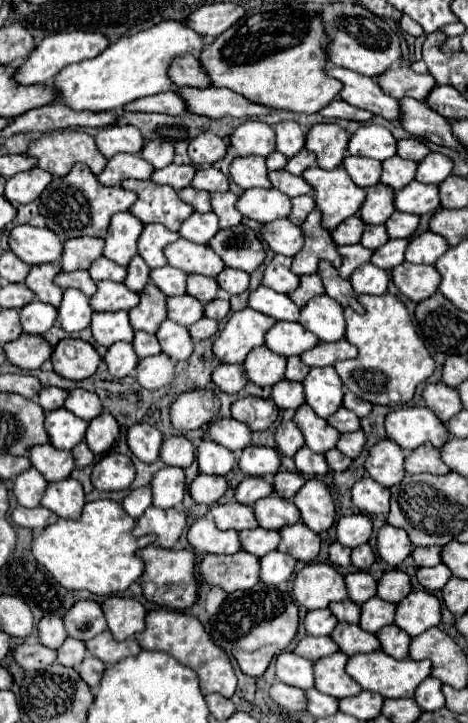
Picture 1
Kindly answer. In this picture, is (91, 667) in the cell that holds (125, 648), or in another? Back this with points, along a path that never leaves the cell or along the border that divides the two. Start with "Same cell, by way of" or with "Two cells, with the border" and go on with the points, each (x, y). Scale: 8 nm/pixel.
Two cells, with the border (88, 654), (91, 654), (93, 657), (97, 657), (97, 659), (103, 661), (103, 663), (106, 666)

